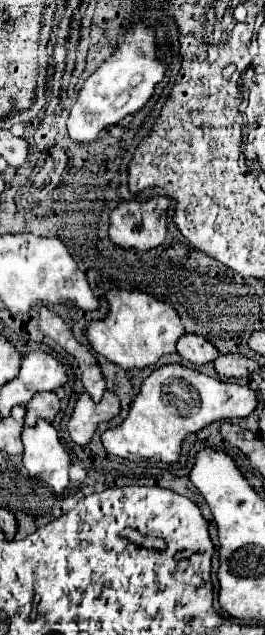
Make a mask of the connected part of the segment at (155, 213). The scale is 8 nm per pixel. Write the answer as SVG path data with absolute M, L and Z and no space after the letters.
M167 198L149 202L123 202L111 214L109 238L121 248L151 250L167 238Z

